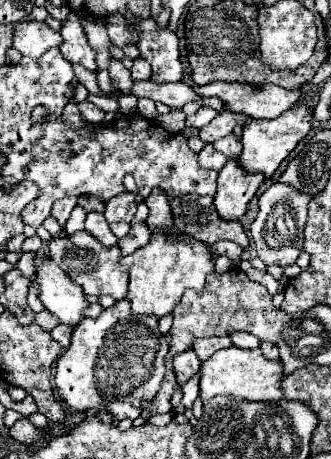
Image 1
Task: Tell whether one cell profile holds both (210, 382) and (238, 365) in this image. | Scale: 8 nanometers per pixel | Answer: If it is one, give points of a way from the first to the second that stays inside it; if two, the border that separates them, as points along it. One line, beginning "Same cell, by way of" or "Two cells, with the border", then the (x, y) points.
Same cell, by way of (226, 378)

